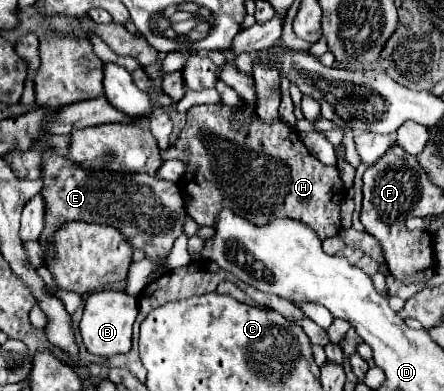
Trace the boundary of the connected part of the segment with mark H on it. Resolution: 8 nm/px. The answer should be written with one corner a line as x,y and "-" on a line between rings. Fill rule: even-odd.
222,101
212,105
192,105
186,113
184,129
178,133
176,143
162,151
162,159
178,159
186,165
186,173
184,177
180,177
178,185
182,187
182,193
190,197
186,211
198,225
216,227
218,213
222,209
230,209
232,213
248,219
254,225
278,217
302,221
304,225
314,229
322,241
338,235
340,231
338,203
346,197
346,189
342,179
338,177
338,171
322,165
316,157
312,157
306,145
302,145
298,133
290,131
290,127
282,121
266,125
264,121
256,119
248,125
242,125
234,119
234,109
224,105

